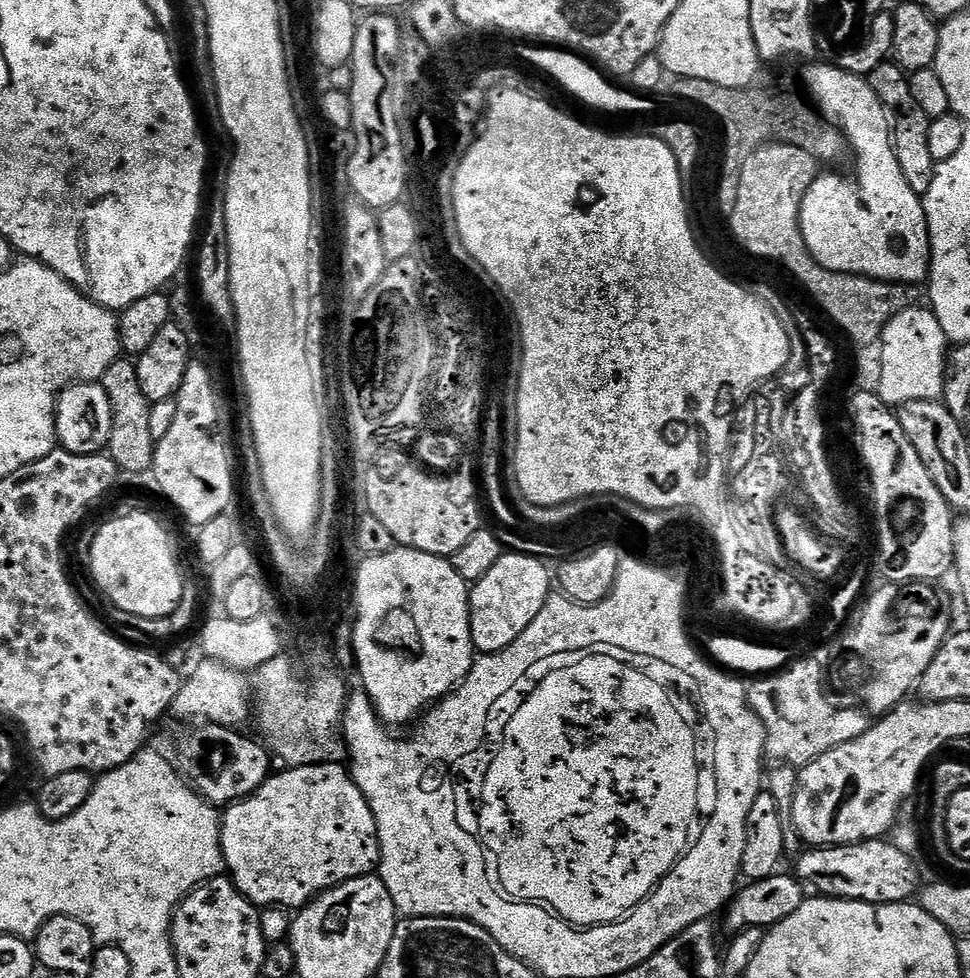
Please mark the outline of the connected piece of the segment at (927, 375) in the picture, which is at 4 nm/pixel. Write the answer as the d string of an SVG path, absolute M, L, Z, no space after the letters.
M931 307L903 309L890 320L880 336L882 346L882 382L878 395L890 406L919 400L940 400L944 377L948 374L950 341Z

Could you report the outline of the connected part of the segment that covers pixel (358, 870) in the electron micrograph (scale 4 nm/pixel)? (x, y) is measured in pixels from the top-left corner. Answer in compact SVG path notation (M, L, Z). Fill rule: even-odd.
M335 762L326 764L297 764L283 769L285 772L277 771L268 777L267 782L254 794L250 794L245 800L238 800L235 804L229 804L223 809L220 822L220 845L224 855L224 867L227 875L234 881L236 888L252 904L257 906L279 906L289 910L299 910L306 904L312 903L321 892L329 888L336 888L348 880L359 876L373 875L380 866L380 839L374 822L374 814L356 783L352 781L351 771Z

